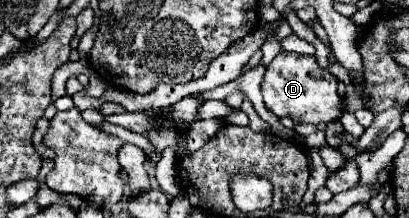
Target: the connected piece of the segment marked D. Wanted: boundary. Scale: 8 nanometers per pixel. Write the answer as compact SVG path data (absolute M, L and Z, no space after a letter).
M282 51L274 57L274 61L266 67L262 81L262 95L266 107L276 117L290 117L296 125L300 123L330 123L342 115L342 99L338 95L338 79L322 69L312 55L288 53Z

